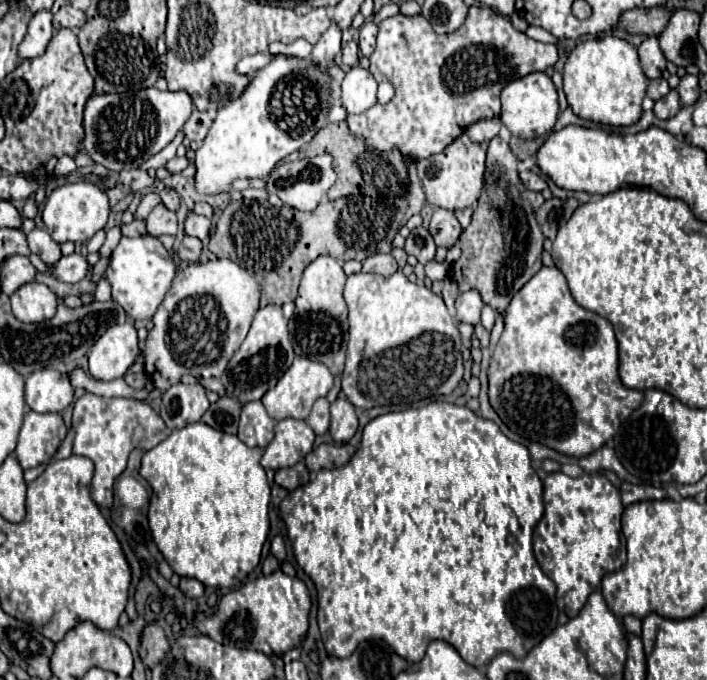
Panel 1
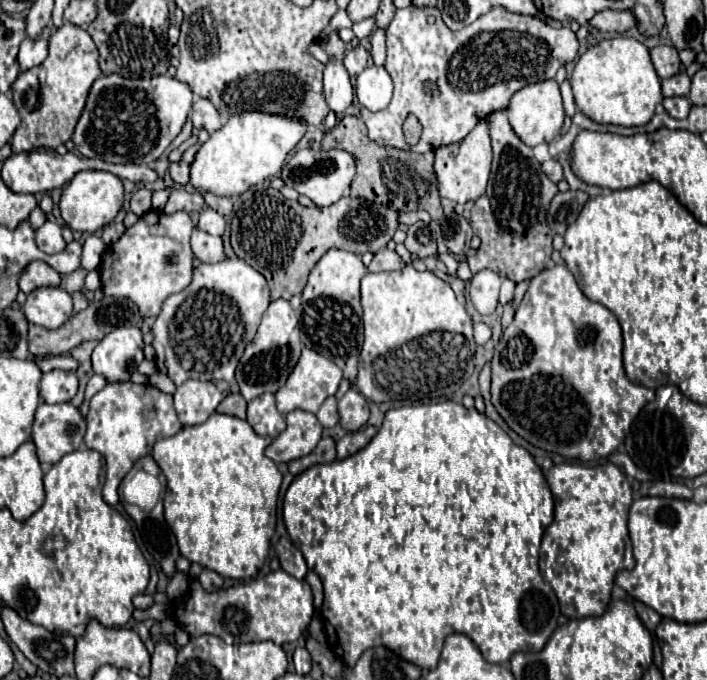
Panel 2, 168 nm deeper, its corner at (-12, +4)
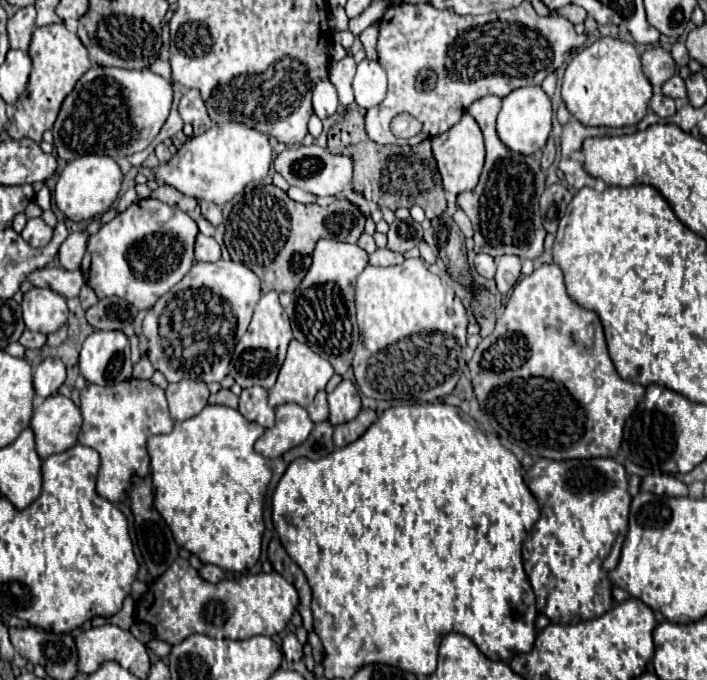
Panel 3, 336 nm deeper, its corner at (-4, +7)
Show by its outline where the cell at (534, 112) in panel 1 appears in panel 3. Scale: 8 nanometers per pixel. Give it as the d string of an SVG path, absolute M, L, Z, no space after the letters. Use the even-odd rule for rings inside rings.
M540 86L516 88L502 100L496 132L498 132L498 138L504 142L504 146L508 146L512 152L530 156L536 150L542 150L546 146L550 130L552 130L552 104Z

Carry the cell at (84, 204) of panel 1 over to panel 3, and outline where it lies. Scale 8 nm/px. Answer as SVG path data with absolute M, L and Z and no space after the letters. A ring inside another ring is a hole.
M98 154L80 156L80 158L68 162L58 178L56 192L54 192L56 206L74 222L90 220L102 212L106 212L112 206L112 202L116 200L116 196L120 192L120 184L122 184L122 172L114 158L98 156Z

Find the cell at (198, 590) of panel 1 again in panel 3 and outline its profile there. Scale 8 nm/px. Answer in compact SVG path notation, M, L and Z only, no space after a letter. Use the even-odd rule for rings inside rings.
M206 564L206 566L200 570L200 576L202 576L204 580L216 584L216 582L220 582L220 580L224 578L224 570L218 568L218 566L214 566L214 564Z

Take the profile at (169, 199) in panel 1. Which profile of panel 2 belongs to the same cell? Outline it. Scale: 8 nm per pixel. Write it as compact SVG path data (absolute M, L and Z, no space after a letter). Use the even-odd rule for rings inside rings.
M172 163L170 175L172 175L172 181L178 183L178 185L190 183L190 167L186 163Z

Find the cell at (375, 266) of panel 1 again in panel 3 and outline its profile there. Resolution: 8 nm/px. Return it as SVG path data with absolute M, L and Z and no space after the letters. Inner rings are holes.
M376 250L374 254L370 254L370 264L372 266L394 266L400 264L404 260L404 256L400 252L392 252L392 250Z

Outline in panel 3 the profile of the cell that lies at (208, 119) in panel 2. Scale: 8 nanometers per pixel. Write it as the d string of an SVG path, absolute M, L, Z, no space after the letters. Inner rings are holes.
M186 90L182 94L180 104L178 104L178 112L180 112L184 122L194 126L194 134L196 132L206 132L210 128L210 118L208 118L206 106L204 106L204 100L200 98L200 92Z

